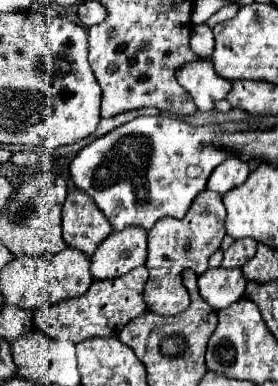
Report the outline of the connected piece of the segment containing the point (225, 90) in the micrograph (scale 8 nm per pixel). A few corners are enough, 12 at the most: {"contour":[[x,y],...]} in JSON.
{"contour":[[207,58],[185,64],[177,80],[199,110],[231,92]]}

